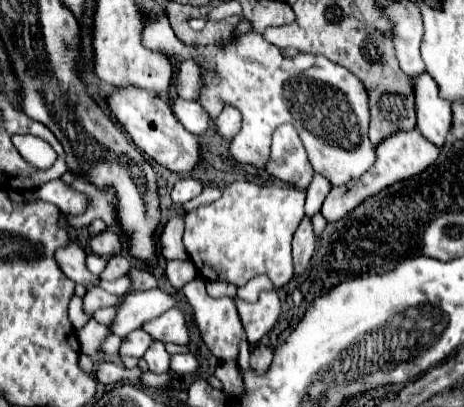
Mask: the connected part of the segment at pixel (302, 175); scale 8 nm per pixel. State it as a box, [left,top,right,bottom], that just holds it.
[264,125,314,189]

